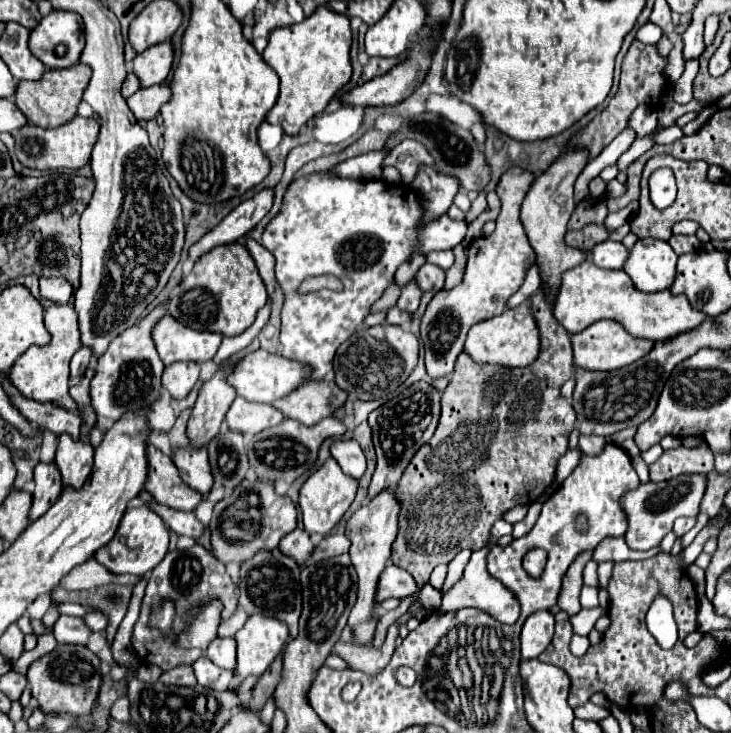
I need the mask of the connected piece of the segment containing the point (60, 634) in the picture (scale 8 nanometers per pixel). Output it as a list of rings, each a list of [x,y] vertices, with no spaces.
[[[59,616],[53,626],[53,636],[59,644],[87,644],[91,630],[85,626],[83,618],[75,616]]]

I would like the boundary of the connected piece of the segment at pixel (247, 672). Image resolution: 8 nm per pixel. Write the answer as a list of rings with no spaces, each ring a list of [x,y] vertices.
[[[255,614],[255,616],[249,616],[247,624],[235,634],[235,640],[237,640],[235,676],[239,680],[245,680],[247,676],[261,676],[269,668],[269,664],[273,664],[273,660],[281,654],[283,646],[289,640],[289,628],[281,620]]]

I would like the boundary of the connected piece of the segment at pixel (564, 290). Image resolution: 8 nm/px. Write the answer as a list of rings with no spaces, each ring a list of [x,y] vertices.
[[[591,260],[569,268],[569,272],[561,276],[561,288],[557,292],[553,316],[565,326],[569,334],[577,334],[601,318],[609,318],[619,322],[631,336],[653,342],[671,340],[673,336],[691,332],[709,318],[705,312],[697,312],[689,300],[685,300],[685,296],[673,296],[669,290],[655,294],[641,292],[633,288],[633,282],[623,270],[603,270]]]

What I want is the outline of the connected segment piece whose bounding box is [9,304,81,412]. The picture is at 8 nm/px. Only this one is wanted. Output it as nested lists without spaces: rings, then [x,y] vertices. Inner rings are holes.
[[[53,304],[45,310],[45,328],[51,332],[51,342],[41,348],[29,348],[11,368],[9,378],[23,396],[37,402],[55,402],[67,410],[77,410],[75,400],[69,396],[69,362],[77,348],[81,348],[81,332],[77,312],[71,304]]]

